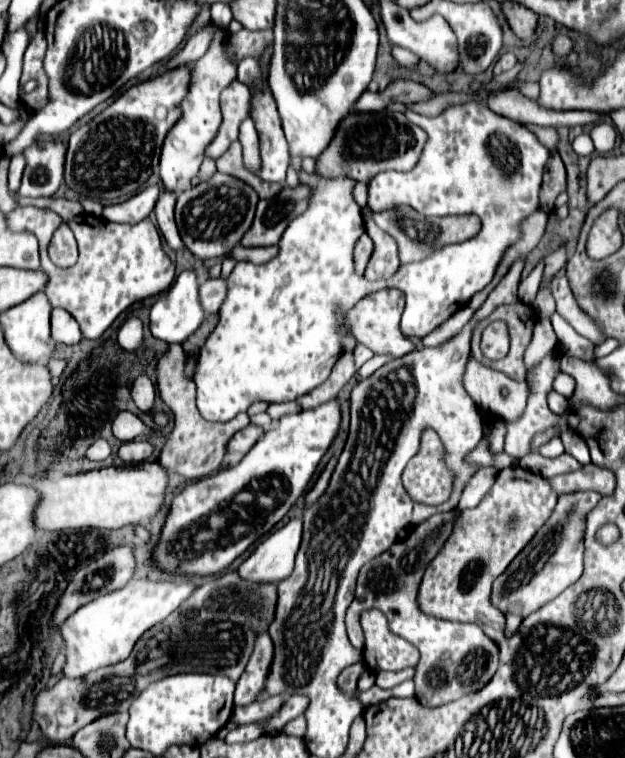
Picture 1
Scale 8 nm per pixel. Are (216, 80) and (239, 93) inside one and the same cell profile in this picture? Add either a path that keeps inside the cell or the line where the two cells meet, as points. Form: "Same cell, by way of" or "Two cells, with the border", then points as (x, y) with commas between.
Two cells, with the border (205, 157), (206, 148), (214, 141), (222, 123), (221, 93), (237, 79)

